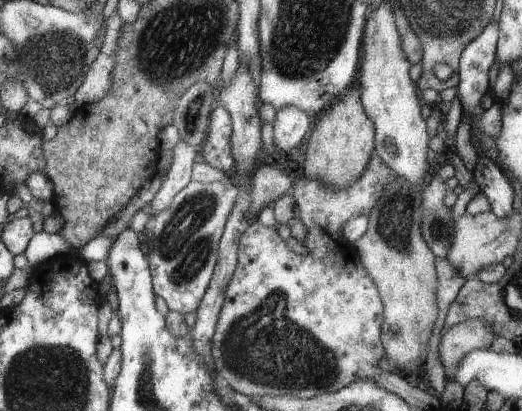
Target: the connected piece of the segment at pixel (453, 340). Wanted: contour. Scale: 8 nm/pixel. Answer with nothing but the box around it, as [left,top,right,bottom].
[437,319,493,382]

